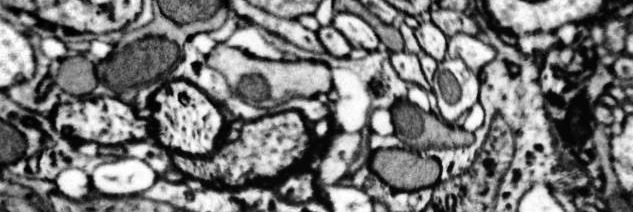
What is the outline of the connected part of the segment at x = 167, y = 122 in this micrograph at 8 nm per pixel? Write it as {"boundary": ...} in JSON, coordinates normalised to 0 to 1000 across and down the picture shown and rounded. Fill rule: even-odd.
{"boundary":[[[272,377],[246,434],[243,528],[243,651],[265,708],[288,717],[294,736],[329,736],[344,689],[344,651],[354,632],[354,547],[344,500],[310,406],[291,377]]]}

